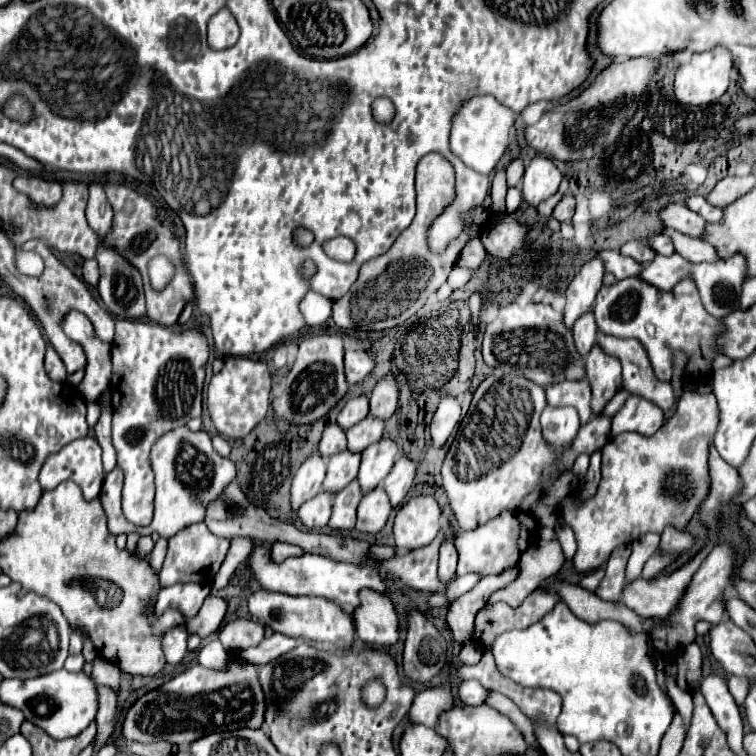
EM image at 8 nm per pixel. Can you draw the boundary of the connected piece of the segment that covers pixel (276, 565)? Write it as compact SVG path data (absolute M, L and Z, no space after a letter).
M260 544L250 552L246 566L250 574L254 576L254 580L266 590L282 592L290 596L320 596L320 598L336 602L338 606L348 604L344 606L346 610L352 610L358 606L358 590L362 588L374 588L378 592L386 592L384 578L378 572L372 572L370 568L358 568L354 564L336 562L326 556L316 556L308 552L304 552L302 556L286 558L284 562L274 562L270 546L266 544Z

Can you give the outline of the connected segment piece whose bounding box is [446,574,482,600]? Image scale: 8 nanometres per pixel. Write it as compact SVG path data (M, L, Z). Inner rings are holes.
M466 574L466 576L460 576L460 578L456 578L456 582L454 584L450 584L450 590L446 592L446 596L450 598L450 600L456 600L458 596L462 596L462 594L466 594L468 590L472 590L478 582L480 582L480 574Z

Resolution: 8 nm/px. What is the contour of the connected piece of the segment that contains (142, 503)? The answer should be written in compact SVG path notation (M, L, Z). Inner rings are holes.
M118 318L116 338L112 342L112 380L110 380L110 402L114 410L112 418L112 444L118 456L118 468L124 470L122 510L126 518L136 526L148 526L152 522L154 502L154 474L150 470L150 448L158 436L174 426L186 426L188 420L202 414L202 384L204 370L210 358L210 344L200 328L168 328L150 320Z

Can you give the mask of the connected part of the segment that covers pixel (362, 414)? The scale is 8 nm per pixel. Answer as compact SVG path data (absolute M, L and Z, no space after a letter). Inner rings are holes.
M362 394L362 396L356 396L356 398L350 398L346 402L346 406L340 410L336 422L348 430L350 426L354 426L356 422L360 422L362 418L366 418L370 412L370 404L368 404L368 396Z

